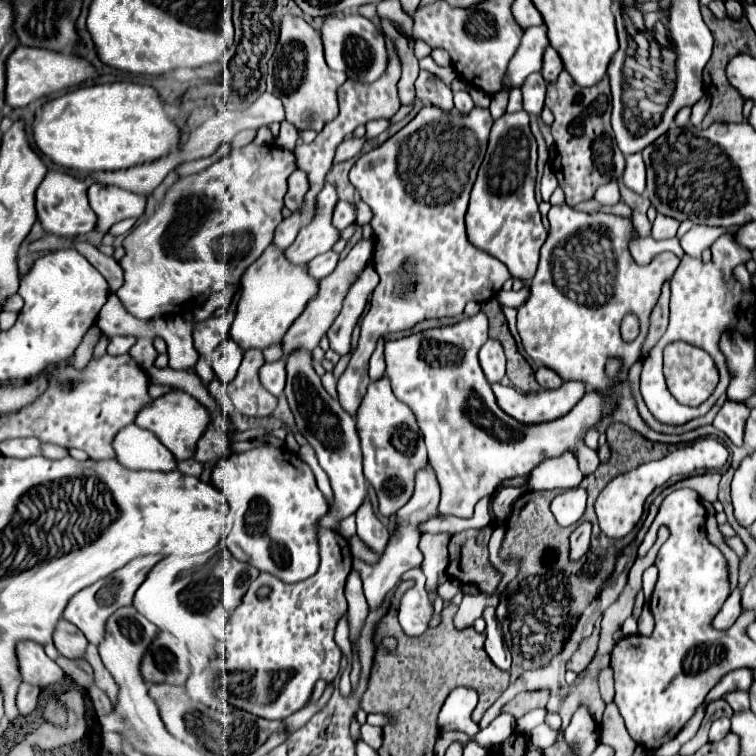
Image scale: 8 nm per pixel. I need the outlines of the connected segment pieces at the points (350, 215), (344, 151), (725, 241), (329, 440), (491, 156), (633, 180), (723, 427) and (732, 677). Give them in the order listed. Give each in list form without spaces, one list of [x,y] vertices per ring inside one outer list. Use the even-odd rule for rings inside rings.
[[[340,200],[336,204],[336,210],[334,210],[334,218],[332,218],[332,224],[340,230],[344,230],[346,226],[354,224],[356,220],[356,204],[350,204],[346,200]]]
[[[364,136],[364,138],[350,138],[350,140],[344,140],[344,142],[338,146],[338,150],[336,150],[334,162],[344,162],[344,160],[348,160],[348,158],[360,154],[364,142],[366,142],[366,136]]]
[[[730,232],[722,234],[712,244],[712,260],[714,260],[714,264],[720,264],[724,268],[736,268],[738,264],[746,264],[748,258],[750,258],[750,250],[740,248],[740,244],[736,244],[732,240]]]
[[[292,352],[288,356],[286,364],[288,380],[286,380],[286,398],[290,404],[290,410],[296,420],[296,428],[310,446],[316,450],[318,462],[322,470],[330,478],[330,486],[334,492],[334,502],[328,508],[328,512],[320,518],[319,528],[328,528],[335,530],[338,524],[356,514],[356,510],[364,504],[368,496],[368,484],[362,474],[362,452],[360,452],[360,438],[356,432],[356,420],[348,416],[348,412],[342,410],[338,400],[334,400],[322,386],[320,376],[312,368],[312,356],[310,352]]]
[[[524,110],[502,114],[490,132],[488,150],[480,166],[466,214],[470,242],[506,264],[512,278],[528,282],[538,268],[538,252],[546,242],[546,230],[534,196],[536,182],[536,140],[530,132],[530,118]]]
[[[632,154],[632,156],[626,158],[624,184],[636,194],[644,192],[644,188],[646,188],[646,168],[644,168],[644,160],[642,160],[640,154]]]
[[[726,400],[724,406],[720,408],[718,416],[714,418],[714,428],[724,432],[732,444],[742,446],[742,438],[744,438],[744,424],[748,420],[750,408],[740,404],[740,402],[730,402]]]
[[[740,668],[740,670],[732,670],[728,672],[710,692],[708,692],[708,700],[718,700],[720,696],[724,696],[726,692],[732,692],[732,690],[748,690],[752,684],[752,670],[748,668]]]

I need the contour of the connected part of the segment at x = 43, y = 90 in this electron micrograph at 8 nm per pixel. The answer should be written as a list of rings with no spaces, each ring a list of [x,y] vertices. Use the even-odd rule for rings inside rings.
[[[20,46],[6,60],[6,88],[4,88],[6,104],[12,108],[20,108],[32,100],[46,98],[50,94],[76,86],[92,76],[94,76],[92,64],[74,54],[64,54],[64,52],[58,54],[58,52],[48,52],[42,48]]]

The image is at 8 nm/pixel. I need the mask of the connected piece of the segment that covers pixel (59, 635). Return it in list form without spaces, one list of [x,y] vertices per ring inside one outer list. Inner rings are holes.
[[[60,620],[56,624],[56,630],[52,634],[54,646],[58,648],[58,652],[66,658],[82,658],[88,646],[86,636],[68,620]]]

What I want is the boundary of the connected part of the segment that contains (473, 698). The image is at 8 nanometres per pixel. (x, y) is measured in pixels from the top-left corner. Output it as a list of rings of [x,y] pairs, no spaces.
[[[457,687],[448,696],[438,714],[438,728],[446,730],[462,730],[466,734],[476,734],[478,724],[472,721],[470,714],[476,708],[478,696],[472,688]]]

